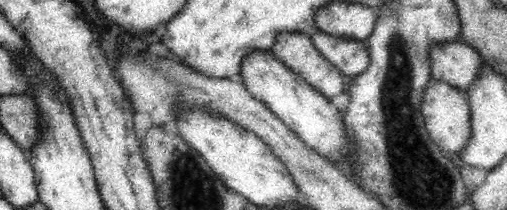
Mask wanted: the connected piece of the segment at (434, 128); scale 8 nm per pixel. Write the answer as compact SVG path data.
M432 77L422 91L422 101L421 114L432 141L446 153L460 153L471 135L471 111L467 92Z

